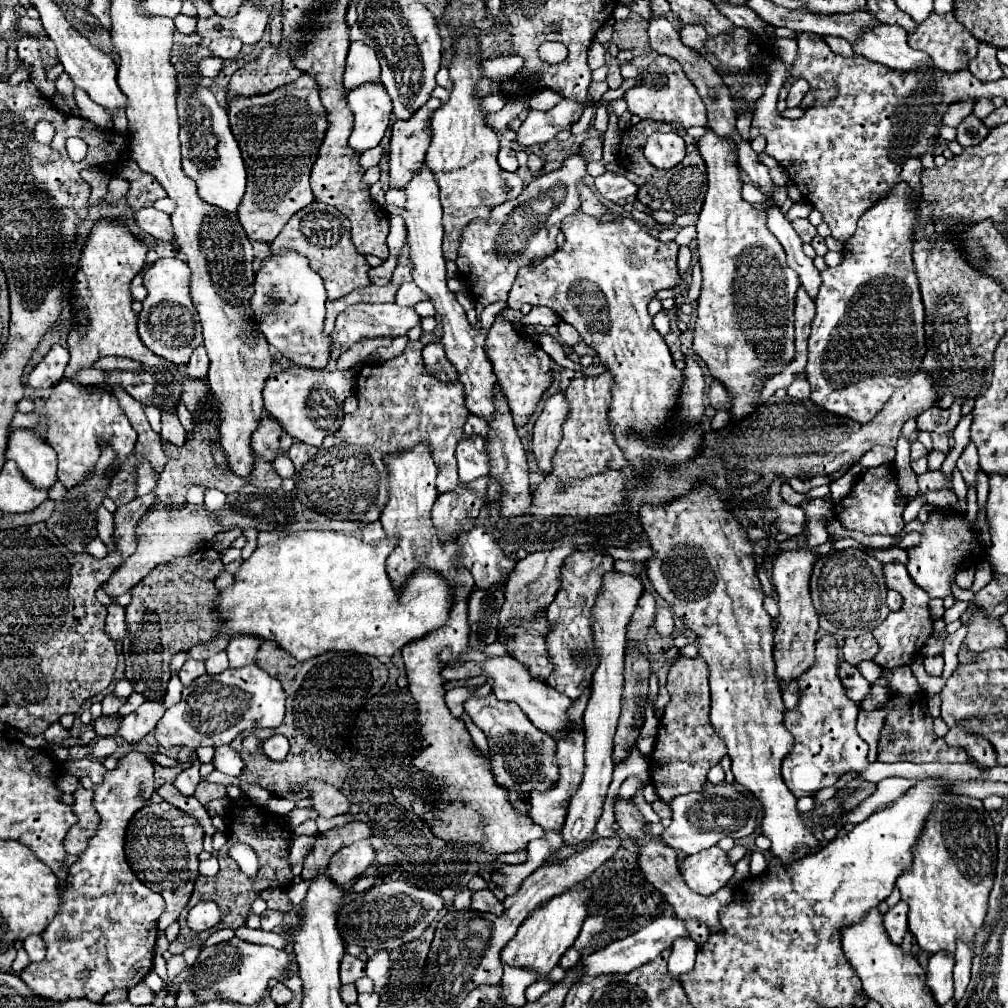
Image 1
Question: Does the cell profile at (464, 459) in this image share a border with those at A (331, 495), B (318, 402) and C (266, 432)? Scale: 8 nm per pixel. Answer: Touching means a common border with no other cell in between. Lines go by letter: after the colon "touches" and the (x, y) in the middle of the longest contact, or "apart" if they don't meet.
A: touches (456, 459)
B: apart
C: apart

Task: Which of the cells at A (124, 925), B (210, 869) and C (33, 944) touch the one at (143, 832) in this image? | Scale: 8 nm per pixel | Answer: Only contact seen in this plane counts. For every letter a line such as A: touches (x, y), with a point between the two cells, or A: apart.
A: touches (136, 873)
B: touches (197, 868)
C: apart

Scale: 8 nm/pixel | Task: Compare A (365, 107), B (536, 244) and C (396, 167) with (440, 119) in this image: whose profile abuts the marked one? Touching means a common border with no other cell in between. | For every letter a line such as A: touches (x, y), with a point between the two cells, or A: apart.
A: apart
B: touches (484, 220)
C: touches (432, 133)

